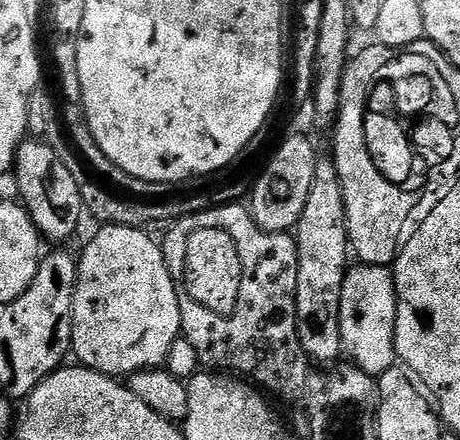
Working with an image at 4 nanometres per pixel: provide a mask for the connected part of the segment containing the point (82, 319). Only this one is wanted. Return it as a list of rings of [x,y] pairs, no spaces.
[[[109,224],[98,230],[100,232],[84,246],[83,253],[77,256],[75,296],[71,312],[73,356],[79,359],[76,361],[82,367],[116,378],[130,378],[136,372],[163,368],[167,362],[169,346],[180,339],[183,331],[181,310],[184,305],[179,301],[181,292],[176,277],[169,274],[162,247],[155,238],[147,236],[142,227]]]

